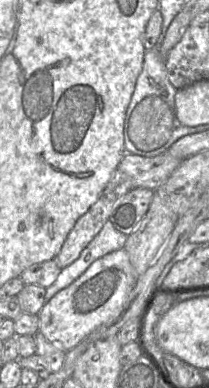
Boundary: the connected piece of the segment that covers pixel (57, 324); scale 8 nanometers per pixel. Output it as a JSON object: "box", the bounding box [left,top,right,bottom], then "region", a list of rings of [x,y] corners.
{"box":[38,248,139,352],"region":[[[125,248],[111,252],[96,261],[68,287],[48,300],[38,314],[39,332],[65,352],[76,347],[100,326],[113,321],[130,303],[130,295],[139,275],[134,270]]]}

